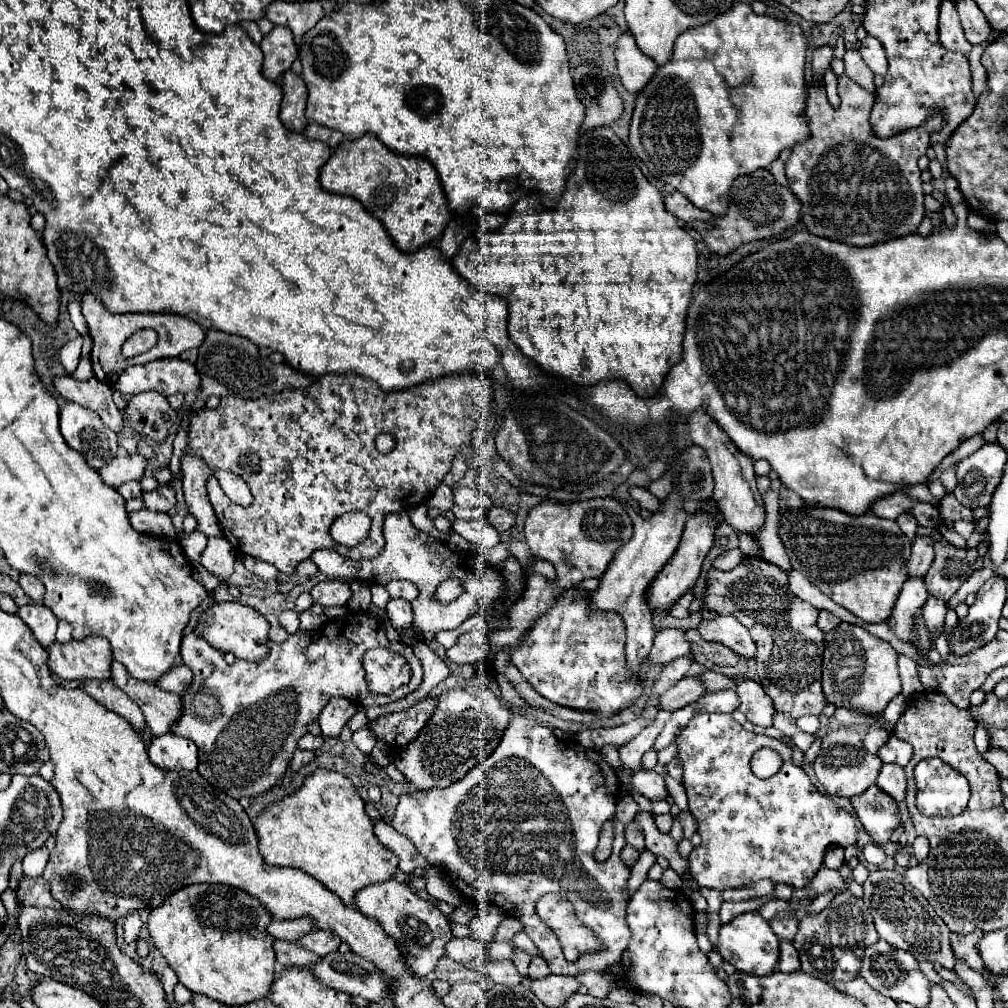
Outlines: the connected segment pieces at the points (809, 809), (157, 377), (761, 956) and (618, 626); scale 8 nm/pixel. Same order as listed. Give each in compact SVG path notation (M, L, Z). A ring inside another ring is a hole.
M699 712L681 730L681 734L677 736L677 744L679 744L679 760L681 760L681 766L683 766L683 786L685 786L687 798L689 798L689 812L695 818L697 834L701 836L701 846L697 846L691 852L691 856L689 856L689 872L699 882L699 886L707 886L707 888L715 888L715 890L725 890L725 888L737 888L741 884L749 884L749 882L755 882L755 880L761 880L761 878L769 878L773 882L787 882L793 888L803 888L815 876L819 866L823 864L823 856L825 856L825 850L827 850L829 844L835 844L835 846L851 846L851 844L855 844L855 838L857 838L855 836L855 818L847 810L839 808L827 796L823 796L821 792L815 790L815 786L811 784L811 780L805 774L805 770L791 762L791 750L781 740L769 738L769 736L759 736L759 734L753 734L753 732L745 730L741 724L737 724L733 720L731 714L705 714L705 712L701 714ZM761 748L771 748L771 750L775 750L783 758L781 770L775 776L767 778L767 780L757 778L753 774L753 770L751 770L751 756L757 750L761 750Z
M161 358L143 366L127 368L115 382L121 394L141 394L155 390L159 394L187 394L199 390L199 374L191 362L181 358Z
M747 912L735 916L731 922L721 924L719 928L719 938L717 938L717 952L733 964L737 970L745 974L755 974L755 976L765 976L771 974L777 966L779 958L779 938L773 934L769 922L765 922L759 914Z
M581 588L563 590L553 606L525 632L521 646L507 648L507 652L511 662L519 668L521 676L543 698L569 708L595 710L601 716L605 714L609 718L619 710L635 704L643 690L639 686L639 676L629 676L625 668L625 622L621 622L621 616L617 612L593 612L589 606L591 592L585 592Z

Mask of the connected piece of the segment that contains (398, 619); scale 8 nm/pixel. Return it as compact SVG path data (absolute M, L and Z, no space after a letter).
M391 598L387 604L387 618L391 620L391 626L399 632L399 642L403 646L413 646L413 638L405 634L405 630L413 624L413 612L411 612L411 602L401 600L401 598Z

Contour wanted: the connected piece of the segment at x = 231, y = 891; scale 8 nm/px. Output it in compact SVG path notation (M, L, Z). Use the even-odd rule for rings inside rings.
M193 884L153 908L147 930L187 990L241 1006L265 998L275 980L275 938L267 934L269 922L271 916L247 892L225 884Z

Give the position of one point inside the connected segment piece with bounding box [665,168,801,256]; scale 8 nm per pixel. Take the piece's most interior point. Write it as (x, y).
(759, 207)

